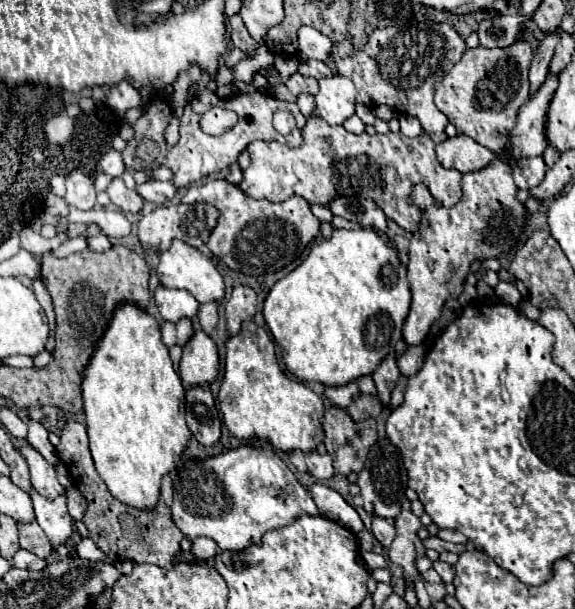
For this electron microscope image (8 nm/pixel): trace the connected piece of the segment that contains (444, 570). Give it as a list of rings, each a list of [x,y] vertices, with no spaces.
[[[437,560],[437,562],[433,562],[433,568],[435,568],[435,570],[437,570],[437,574],[441,576],[443,584],[453,582],[453,578],[455,578],[455,570],[453,570],[453,566],[449,566],[449,564],[445,564],[445,562]]]

